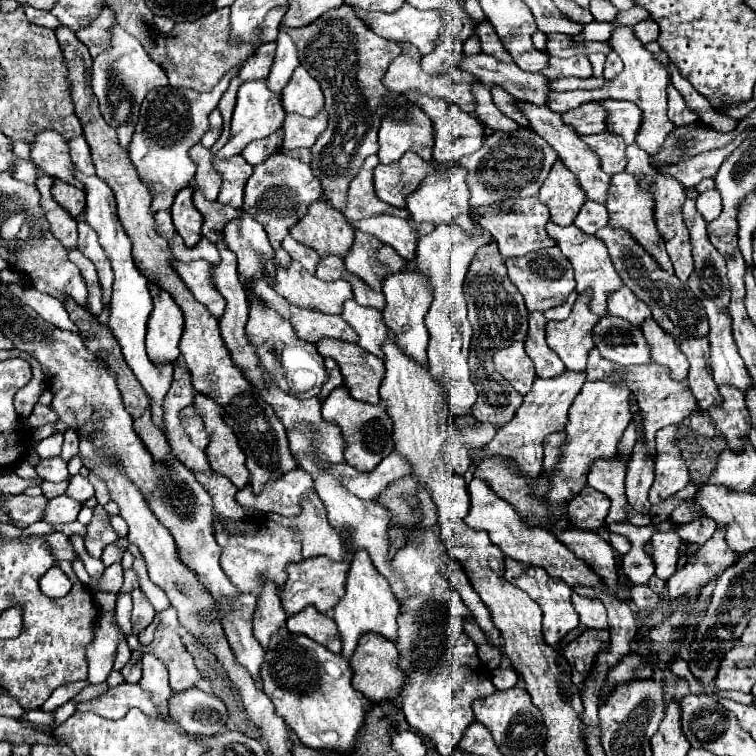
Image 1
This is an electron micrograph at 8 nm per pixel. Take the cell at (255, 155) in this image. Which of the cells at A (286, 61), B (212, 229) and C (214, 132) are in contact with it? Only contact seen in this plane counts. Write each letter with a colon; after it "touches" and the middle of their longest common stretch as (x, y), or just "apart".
A: apart
B: apart
C: apart

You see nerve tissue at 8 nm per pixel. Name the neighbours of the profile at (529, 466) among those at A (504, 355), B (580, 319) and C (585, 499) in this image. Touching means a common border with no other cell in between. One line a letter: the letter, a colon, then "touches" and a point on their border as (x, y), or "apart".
A: touches (531, 387)
B: touches (574, 369)
C: apart

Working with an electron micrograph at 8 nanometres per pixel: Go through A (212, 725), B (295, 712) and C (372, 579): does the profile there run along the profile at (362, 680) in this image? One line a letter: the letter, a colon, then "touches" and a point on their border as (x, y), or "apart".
A: apart
B: touches (352, 677)
C: touches (372, 633)

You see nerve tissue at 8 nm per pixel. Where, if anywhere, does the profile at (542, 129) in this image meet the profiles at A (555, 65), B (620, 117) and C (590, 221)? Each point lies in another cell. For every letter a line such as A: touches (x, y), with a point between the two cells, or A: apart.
A: apart
B: apart
C: touches (596, 201)

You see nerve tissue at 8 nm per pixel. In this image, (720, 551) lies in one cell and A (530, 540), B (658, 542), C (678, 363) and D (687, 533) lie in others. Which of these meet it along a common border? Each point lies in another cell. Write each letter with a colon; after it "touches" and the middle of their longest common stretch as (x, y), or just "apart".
A: apart
B: touches (671, 575)
C: apart
D: touches (711, 536)

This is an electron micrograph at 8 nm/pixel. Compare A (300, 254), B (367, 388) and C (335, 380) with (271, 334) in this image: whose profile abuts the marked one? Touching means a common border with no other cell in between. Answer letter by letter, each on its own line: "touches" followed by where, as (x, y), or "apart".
A: apart
B: touches (319, 352)
C: touches (327, 377)

